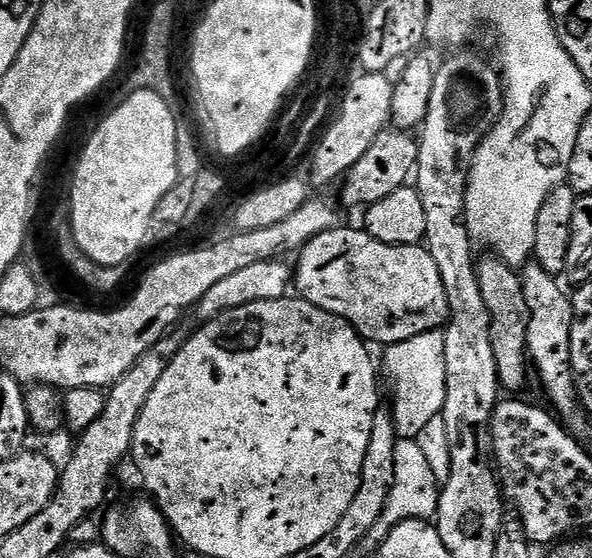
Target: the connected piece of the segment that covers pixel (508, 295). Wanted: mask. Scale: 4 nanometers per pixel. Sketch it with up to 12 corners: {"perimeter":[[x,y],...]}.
{"perimeter":[[491,254],[480,259],[499,383],[527,384],[523,277]]}

